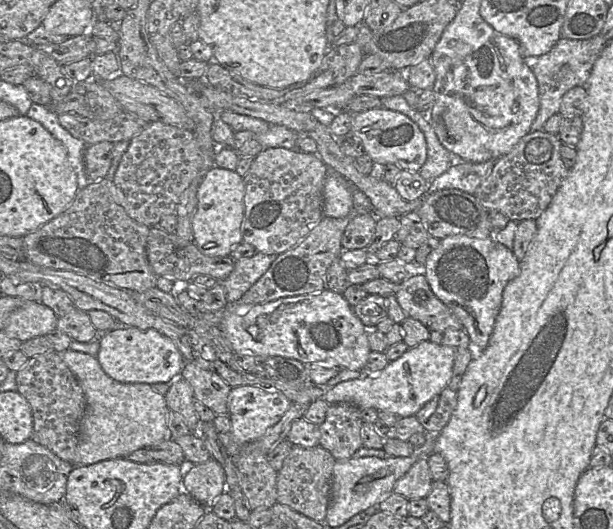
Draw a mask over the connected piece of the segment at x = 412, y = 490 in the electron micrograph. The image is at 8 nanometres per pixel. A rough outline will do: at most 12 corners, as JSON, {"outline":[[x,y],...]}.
{"outline":[[420,459],[395,482],[407,500],[426,498],[432,482],[427,459]]}

